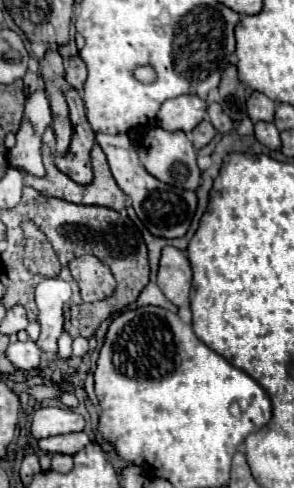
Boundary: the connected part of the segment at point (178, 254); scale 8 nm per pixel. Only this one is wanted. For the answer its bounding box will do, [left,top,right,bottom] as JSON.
[157,245,191,307]

